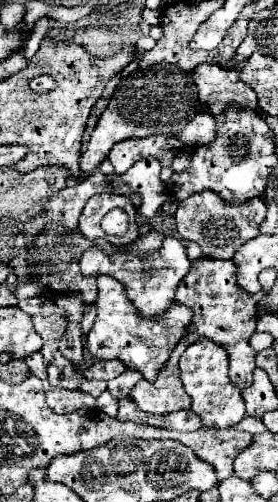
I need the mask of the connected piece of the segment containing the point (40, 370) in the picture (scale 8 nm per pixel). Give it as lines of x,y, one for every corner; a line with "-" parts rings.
30,353
30,355
26,357
25,362
32,375
36,375
36,377
40,377
40,379
46,379
46,365
44,365
40,353

